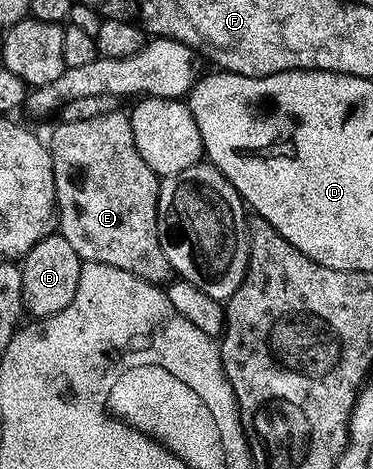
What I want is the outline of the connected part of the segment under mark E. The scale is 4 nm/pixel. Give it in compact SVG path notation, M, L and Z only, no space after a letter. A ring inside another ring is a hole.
M116 112L97 116L93 120L60 121L51 134L49 149L55 173L55 204L57 226L73 246L83 262L100 262L136 274L152 284L172 281L173 271L159 239L159 184L160 175L151 171L141 160L133 140L133 128L126 113Z

